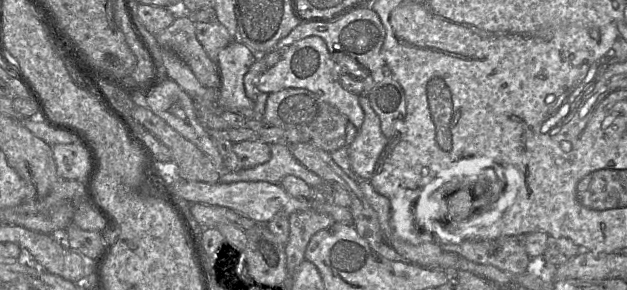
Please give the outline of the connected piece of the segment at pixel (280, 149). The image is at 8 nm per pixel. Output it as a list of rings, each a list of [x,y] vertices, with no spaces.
[[[271,144],[271,158],[268,162],[249,169],[221,172],[220,181],[225,183],[239,181],[266,181],[279,184],[287,175],[301,178],[314,189],[322,188],[323,179],[302,165],[291,153],[289,145]]]

